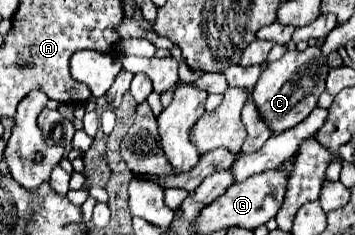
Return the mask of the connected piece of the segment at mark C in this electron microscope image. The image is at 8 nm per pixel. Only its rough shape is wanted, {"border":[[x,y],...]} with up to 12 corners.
{"border":[[319,47],[265,67],[253,103],[271,133],[309,117],[325,91]]}

